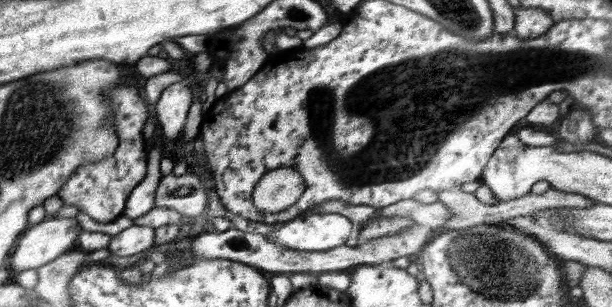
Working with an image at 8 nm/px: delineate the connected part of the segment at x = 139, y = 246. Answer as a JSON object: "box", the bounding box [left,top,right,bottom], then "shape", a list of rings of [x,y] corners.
{"box":[107,225,156,257],"shape":[[[134,225],[112,237],[107,245],[110,253],[126,257],[146,251],[156,241],[156,230],[150,226]]]}

